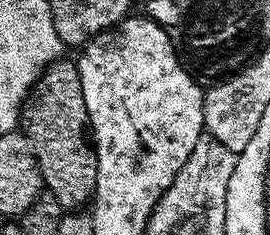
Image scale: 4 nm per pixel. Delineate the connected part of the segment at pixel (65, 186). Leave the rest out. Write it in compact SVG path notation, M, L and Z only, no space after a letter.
M64 60L53 61L32 86L31 93L20 109L19 128L36 150L36 162L40 168L43 188L52 193L66 211L80 211L91 202L96 191L96 150L90 140L86 99L82 99L82 79L78 75L76 61Z

